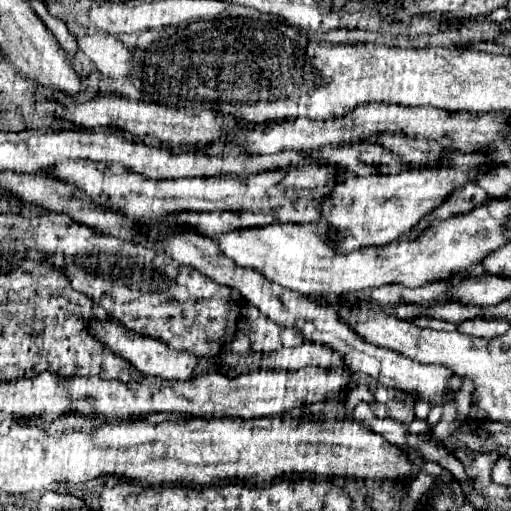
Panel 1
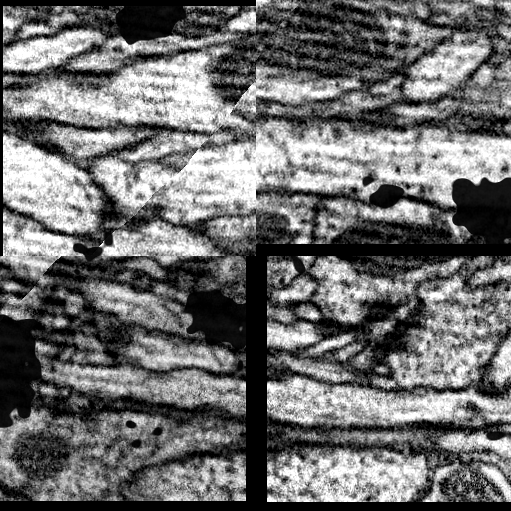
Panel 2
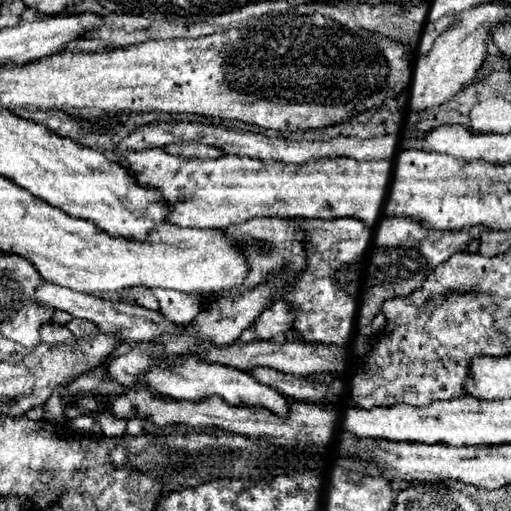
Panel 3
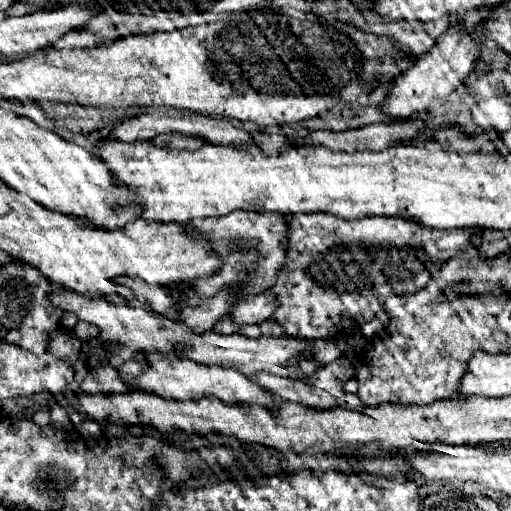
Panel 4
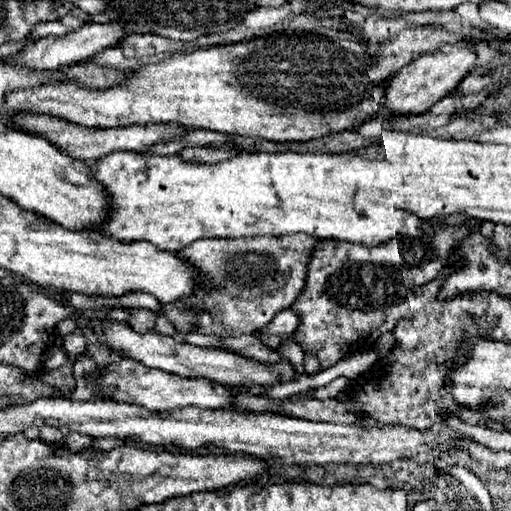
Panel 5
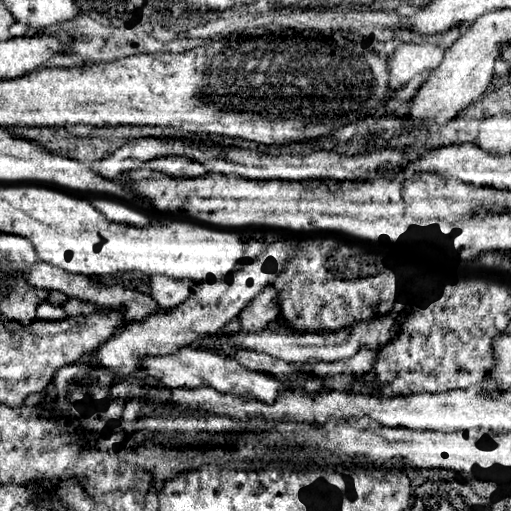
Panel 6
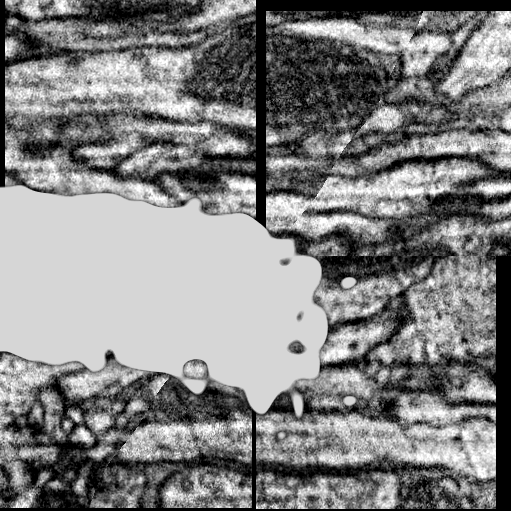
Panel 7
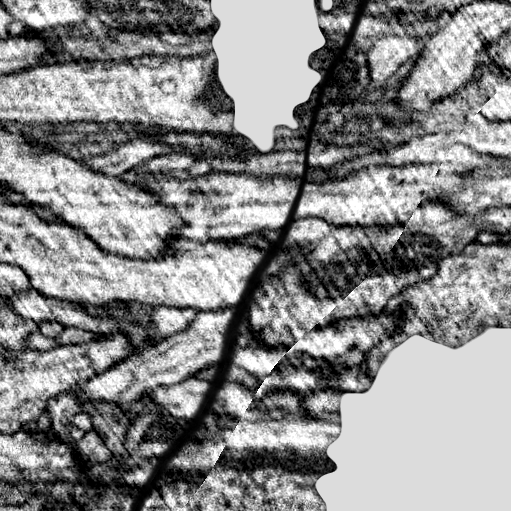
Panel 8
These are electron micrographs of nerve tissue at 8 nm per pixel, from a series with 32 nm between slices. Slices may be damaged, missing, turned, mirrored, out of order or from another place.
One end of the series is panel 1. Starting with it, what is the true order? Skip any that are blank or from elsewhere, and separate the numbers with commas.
1, 7, 8, 6, 3, 4, 2, 5

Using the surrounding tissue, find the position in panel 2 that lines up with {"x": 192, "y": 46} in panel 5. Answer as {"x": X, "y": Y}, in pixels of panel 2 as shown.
{"x": 181, "y": 48}

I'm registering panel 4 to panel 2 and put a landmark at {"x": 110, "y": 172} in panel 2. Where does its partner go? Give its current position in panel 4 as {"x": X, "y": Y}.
{"x": 107, "y": 150}

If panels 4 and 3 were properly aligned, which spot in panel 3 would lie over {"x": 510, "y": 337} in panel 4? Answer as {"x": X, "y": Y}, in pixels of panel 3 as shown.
{"x": 509, "y": 340}

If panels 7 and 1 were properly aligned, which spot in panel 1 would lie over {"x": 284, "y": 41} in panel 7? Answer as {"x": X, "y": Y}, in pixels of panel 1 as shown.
{"x": 230, "y": 20}

